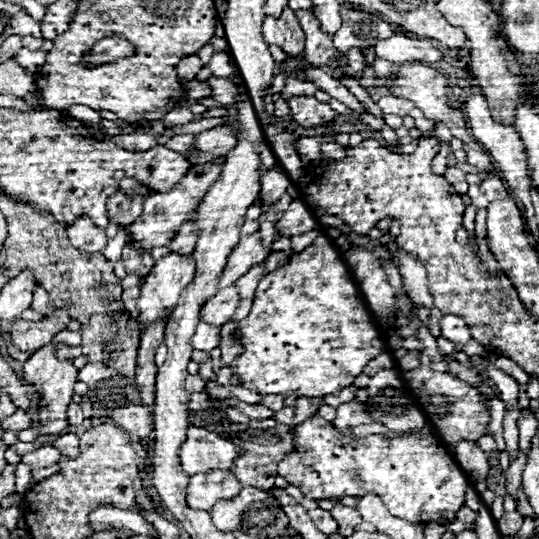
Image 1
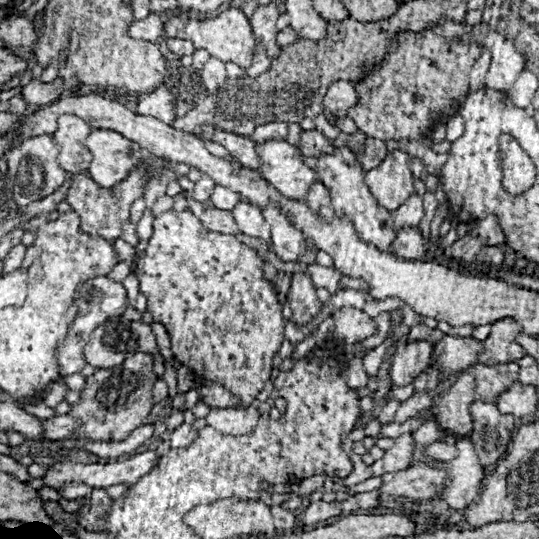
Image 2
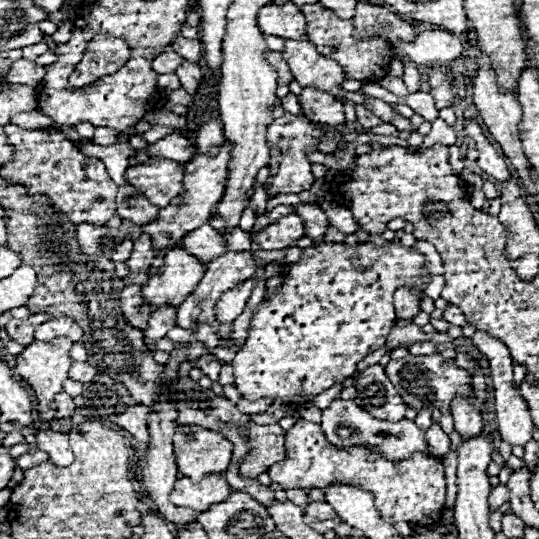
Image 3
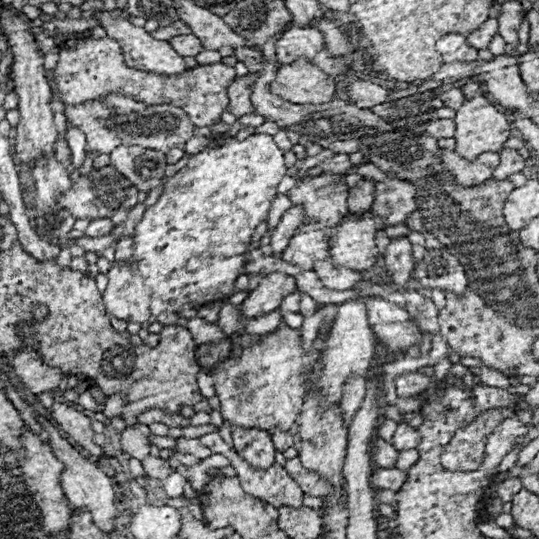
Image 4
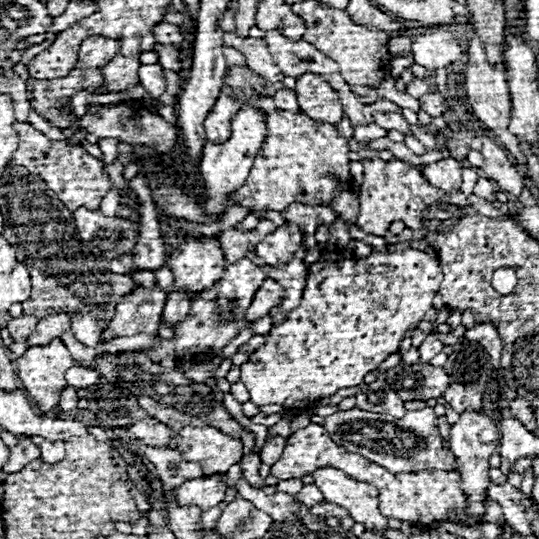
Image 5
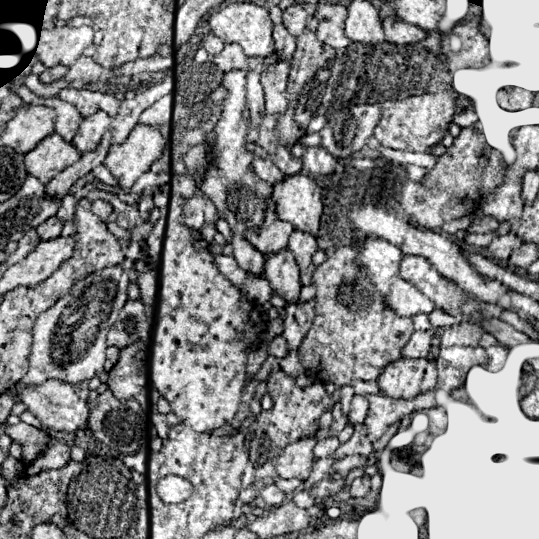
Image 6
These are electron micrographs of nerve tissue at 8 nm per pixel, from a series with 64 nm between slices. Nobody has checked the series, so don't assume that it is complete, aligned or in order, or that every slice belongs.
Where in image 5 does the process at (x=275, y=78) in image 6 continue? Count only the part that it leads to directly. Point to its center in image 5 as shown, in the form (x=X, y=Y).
(x=87, y=328)

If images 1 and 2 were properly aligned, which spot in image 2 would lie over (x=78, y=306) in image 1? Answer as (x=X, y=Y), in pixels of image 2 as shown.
(x=278, y=72)

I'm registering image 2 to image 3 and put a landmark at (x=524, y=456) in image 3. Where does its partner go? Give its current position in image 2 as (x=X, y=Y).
(x=25, y=478)

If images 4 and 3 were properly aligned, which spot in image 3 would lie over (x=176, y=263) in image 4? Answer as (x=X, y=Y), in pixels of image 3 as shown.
(x=356, y=290)

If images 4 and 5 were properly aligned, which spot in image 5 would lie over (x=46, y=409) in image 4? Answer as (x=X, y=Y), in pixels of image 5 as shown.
(x=523, y=187)

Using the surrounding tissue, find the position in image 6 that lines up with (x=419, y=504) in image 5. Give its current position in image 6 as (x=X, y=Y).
(x=4, y=329)

